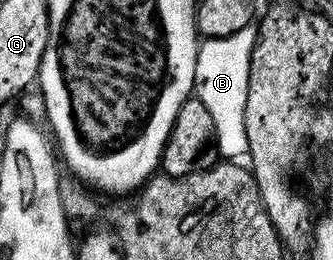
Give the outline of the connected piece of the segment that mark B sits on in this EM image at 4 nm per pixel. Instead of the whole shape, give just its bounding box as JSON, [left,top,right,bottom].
[195,24,257,159]

